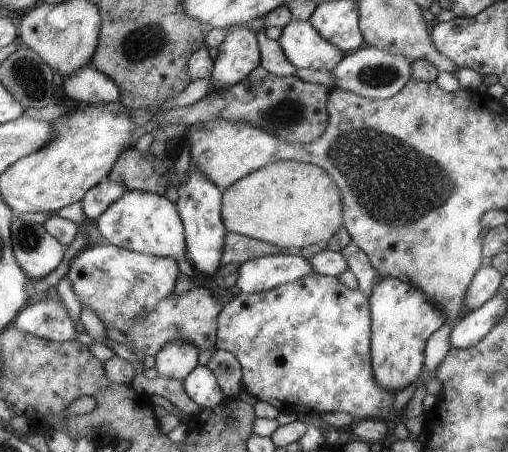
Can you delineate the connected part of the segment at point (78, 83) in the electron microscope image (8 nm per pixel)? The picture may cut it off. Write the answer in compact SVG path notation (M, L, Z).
M90 63L64 78L62 87L68 97L86 104L113 103L120 97L117 84Z

